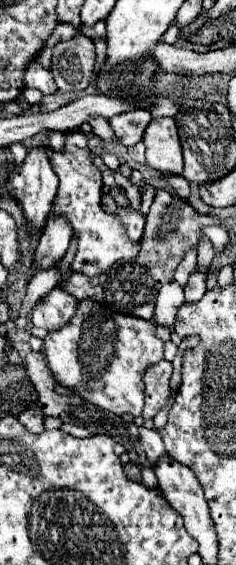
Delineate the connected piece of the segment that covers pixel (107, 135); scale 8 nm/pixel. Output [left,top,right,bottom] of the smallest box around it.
[89,117,119,143]

